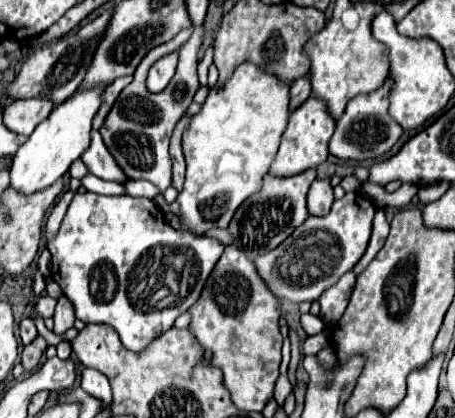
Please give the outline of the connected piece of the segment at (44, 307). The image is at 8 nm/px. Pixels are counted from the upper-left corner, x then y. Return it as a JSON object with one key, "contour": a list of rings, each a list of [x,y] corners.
{"contour":[[[41,296],[41,300],[37,302],[37,314],[39,314],[41,318],[49,318],[49,316],[53,316],[55,304],[57,304],[57,300],[53,300],[51,296]]]}

